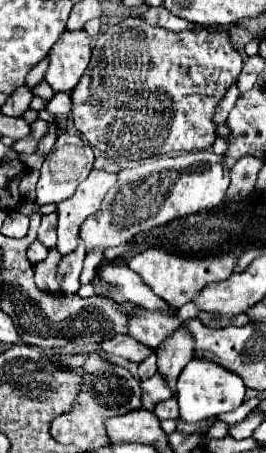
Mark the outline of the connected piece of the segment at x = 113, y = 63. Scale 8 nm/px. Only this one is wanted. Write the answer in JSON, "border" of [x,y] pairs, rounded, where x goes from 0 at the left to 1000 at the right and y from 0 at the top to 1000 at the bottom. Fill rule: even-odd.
{"border":[[[466,40],[436,57],[421,57],[414,71],[368,79],[361,102],[346,110],[338,146],[323,150],[323,159],[308,168],[308,181],[263,208],[263,216],[271,216],[271,265],[278,265],[278,283],[308,296],[308,305],[331,309],[331,318],[346,327],[361,327],[368,336],[398,340],[429,358],[459,358],[459,353],[534,353],[534,349],[571,349],[571,344],[632,340],[632,336],[782,331],[805,318],[805,309],[812,309],[812,274],[797,269],[805,238],[835,221],[835,208],[850,208],[850,199],[895,177],[895,163],[910,155],[910,137],[917,137],[910,124],[880,110],[872,88],[865,88],[865,79],[850,71],[820,71],[820,66],[752,66],[752,71],[737,71],[737,66],[677,66],[677,71],[647,71],[647,66],[624,66],[624,62],[564,57],[534,40]]]}

